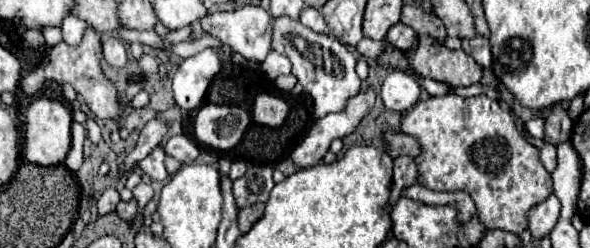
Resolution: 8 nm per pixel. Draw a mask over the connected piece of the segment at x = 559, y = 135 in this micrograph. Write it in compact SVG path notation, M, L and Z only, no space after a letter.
M555 106L551 114L545 118L543 142L559 146L571 140L571 132L573 132L573 120L567 116L567 110L561 106Z

